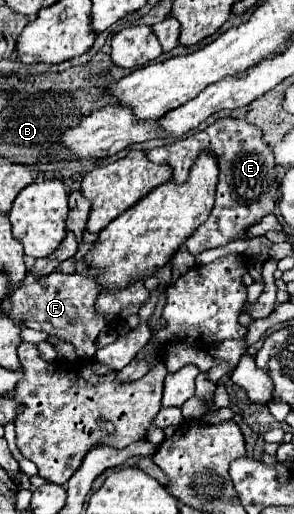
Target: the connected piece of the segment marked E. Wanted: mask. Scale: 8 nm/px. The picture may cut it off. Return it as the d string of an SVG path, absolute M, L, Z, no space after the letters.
M222 118L216 124L208 126L202 132L192 134L190 138L176 140L170 146L154 148L146 156L154 164L168 164L174 170L172 180L180 184L180 180L188 178L190 168L194 166L196 158L200 152L210 152L218 160L218 188L216 188L216 204L206 220L194 236L186 240L186 248L192 256L208 250L208 248L218 248L224 246L236 238L242 238L246 228L250 224L258 224L264 216L276 212L278 204L278 170L274 162L274 154L270 146L262 140L262 130L246 120L236 120L236 118Z

